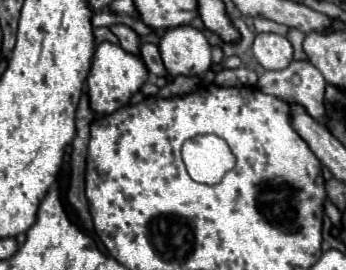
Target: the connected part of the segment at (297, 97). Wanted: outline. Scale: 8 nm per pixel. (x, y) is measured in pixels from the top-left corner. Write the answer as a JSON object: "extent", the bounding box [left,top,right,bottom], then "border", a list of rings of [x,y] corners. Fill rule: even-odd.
{"extent":[256,61,326,123],"border":[[[292,61],[282,71],[264,71],[258,77],[256,87],[262,93],[306,107],[306,111],[322,123],[322,97],[326,81],[310,61]]]}

